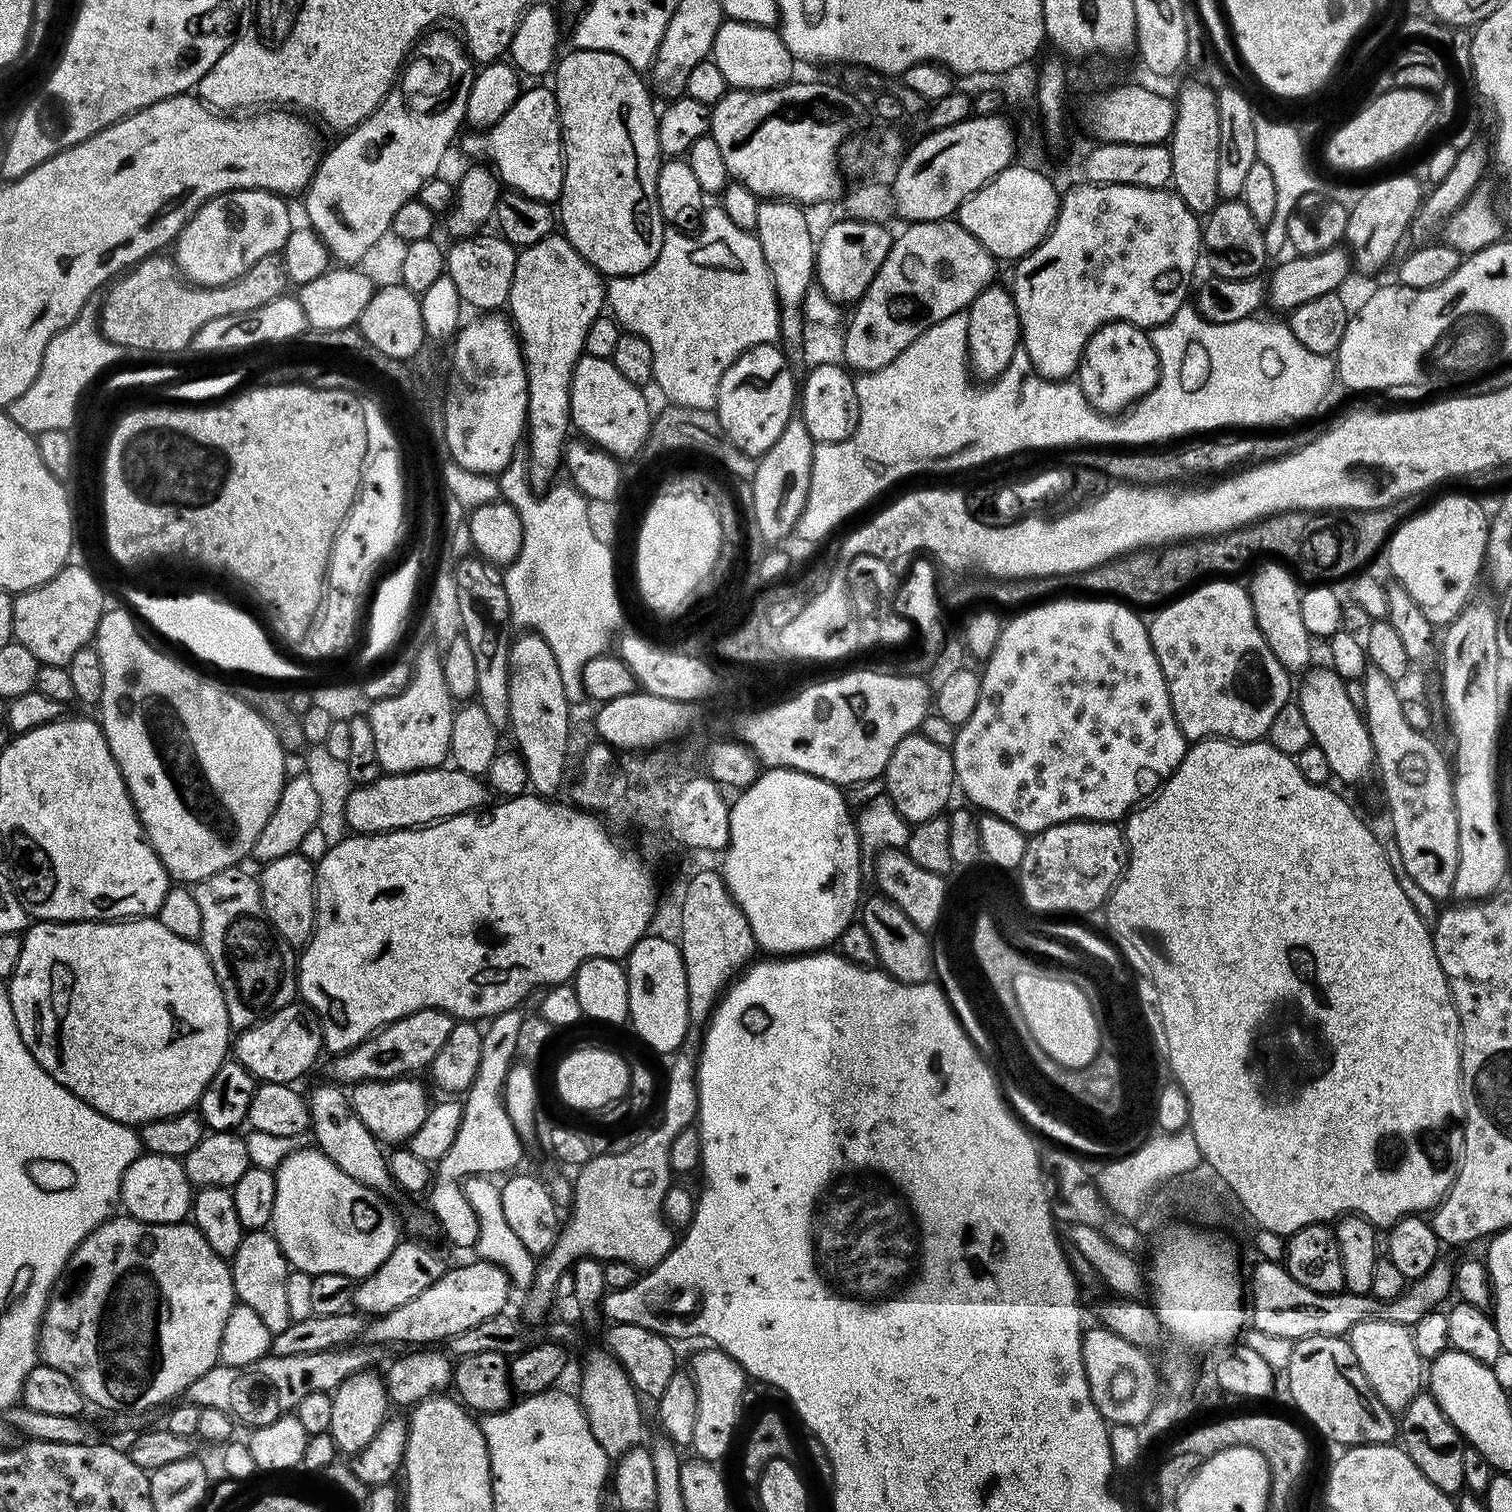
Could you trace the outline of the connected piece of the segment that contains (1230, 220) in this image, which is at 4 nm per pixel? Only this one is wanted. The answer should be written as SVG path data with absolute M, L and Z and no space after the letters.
M1221 199L1202 224L1202 252L1208 264L1222 280L1241 280L1263 273L1268 260L1269 241L1265 229L1244 205L1243 199Z

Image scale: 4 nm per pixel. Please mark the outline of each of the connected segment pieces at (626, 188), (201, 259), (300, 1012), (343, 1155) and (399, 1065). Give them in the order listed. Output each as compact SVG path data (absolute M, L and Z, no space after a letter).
M581 48L566 52L559 57L554 69L560 138L564 146L564 185L558 201L559 227L570 246L574 246L574 250L578 250L578 254L582 254L601 277L642 274L658 258L666 231L658 206L658 170L662 153L658 146L658 108L652 105L653 93L638 69L630 66L626 58L618 58L618 54Z
M242 188L235 192L223 192L198 209L188 219L188 224L180 231L180 235L174 241L174 259L180 270L181 276L189 284L195 284L201 288L221 288L223 284L233 284L254 262L262 258L279 253L284 243L291 234L294 221L288 213L288 208L275 192L265 192L258 188Z
M303 1002L282 1006L253 1028L243 1029L234 1040L234 1059L257 1081L265 1084L295 1085L316 1064L325 1051L320 1019Z
M323 1082L312 1093L307 1093L308 1112L312 1115L311 1135L316 1135L315 1147L342 1170L342 1174L350 1174L354 1182L362 1182L370 1190L381 1194L393 1191L392 1175L388 1169L386 1152L378 1143L376 1136L366 1130L362 1118L352 1108L349 1093L343 1087L332 1082Z
M441 1008L418 1010L393 1024L385 1024L370 1038L366 1038L349 1052L331 1057L328 1064L329 1081L340 1086L355 1086L366 1080L399 1080L427 1069L438 1058L438 1050L446 1046L446 1038L454 1030L457 1021Z

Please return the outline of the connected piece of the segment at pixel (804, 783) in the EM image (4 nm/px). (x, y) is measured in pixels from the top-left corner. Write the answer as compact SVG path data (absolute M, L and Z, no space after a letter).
M768 768L761 771L760 776L750 787L743 789L729 807L729 842L722 852L724 868L722 875L728 893L734 898L736 905L746 914L750 922L750 930L754 930L757 949L772 958L803 956L809 952L819 952L835 945L840 939L842 930L850 926L858 916L862 904L862 887L860 878L860 838L856 830L853 809L850 807L845 793L839 787L826 782L817 776L799 772L793 768Z

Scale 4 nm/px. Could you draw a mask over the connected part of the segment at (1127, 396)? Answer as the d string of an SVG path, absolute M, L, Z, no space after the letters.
M1121 320L1104 324L1088 339L1078 369L1082 394L1101 414L1120 414L1131 409L1132 405L1150 394L1150 390L1154 390L1159 377L1159 358L1149 333Z

